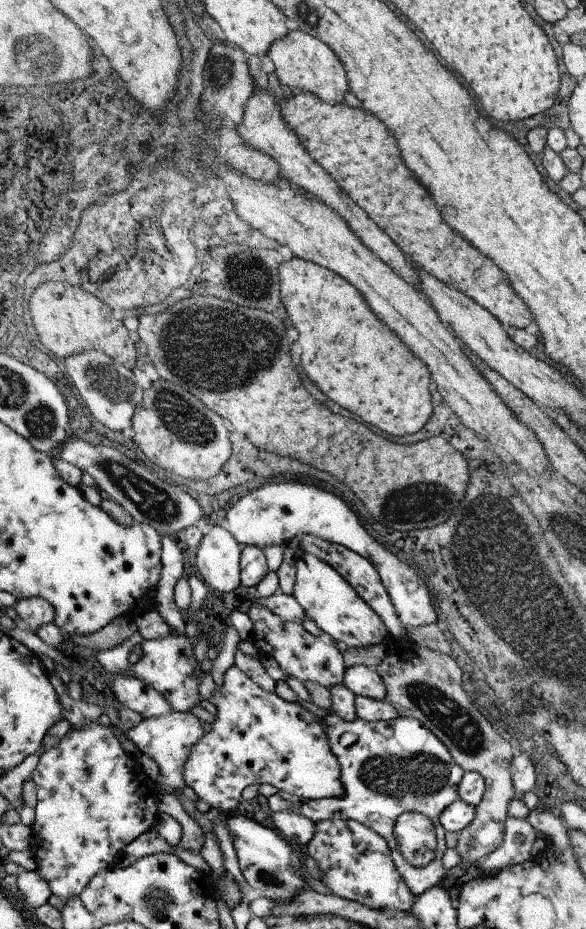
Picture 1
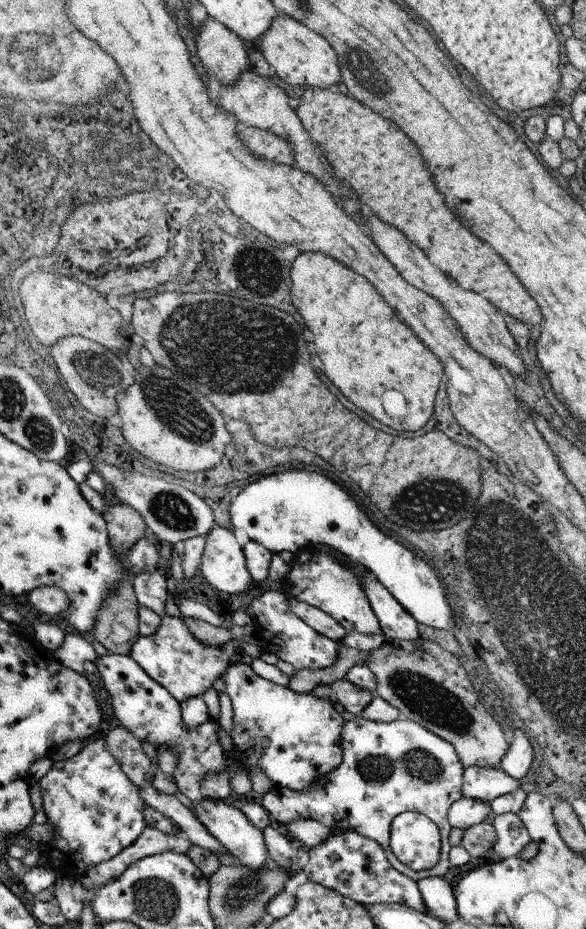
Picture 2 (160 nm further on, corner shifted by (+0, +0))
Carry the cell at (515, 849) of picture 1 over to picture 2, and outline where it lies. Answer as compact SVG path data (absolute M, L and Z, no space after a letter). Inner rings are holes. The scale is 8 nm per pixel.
M516 813L495 815L491 818L491 822L498 833L493 858L500 860L516 857L522 848L532 841L527 828Z

